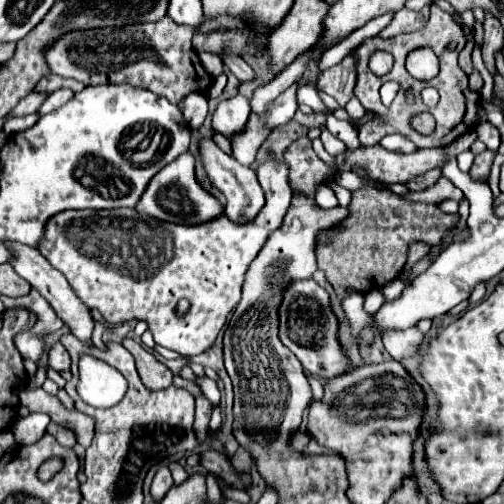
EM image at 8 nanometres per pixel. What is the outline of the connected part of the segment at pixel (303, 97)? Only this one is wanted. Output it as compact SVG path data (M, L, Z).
M301 84L299 94L297 94L297 102L298 104L306 104L313 110L323 110L323 104L319 100L315 84Z

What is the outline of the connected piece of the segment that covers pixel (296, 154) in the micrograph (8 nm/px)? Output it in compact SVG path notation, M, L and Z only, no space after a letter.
M309 138L295 140L287 152L285 162L289 166L289 184L295 192L305 192L313 198L315 186L321 184L329 176L329 168L315 154Z

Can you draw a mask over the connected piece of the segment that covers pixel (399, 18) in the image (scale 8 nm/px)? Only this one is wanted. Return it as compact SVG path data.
M429 6L413 12L413 10L397 10L393 20L389 22L389 26L385 26L377 36L379 38L393 38L393 36L399 36L403 32L417 32L421 30L425 24L427 24L427 18L429 18Z

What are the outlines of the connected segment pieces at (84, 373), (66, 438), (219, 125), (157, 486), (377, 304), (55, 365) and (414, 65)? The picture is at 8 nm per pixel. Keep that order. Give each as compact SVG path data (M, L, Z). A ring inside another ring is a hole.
M81 354L79 376L83 388L79 388L77 392L87 404L95 408L111 408L119 404L123 394L127 392L127 380L123 378L123 374L91 354Z
M51 422L51 424L49 424L49 430L51 430L51 434L55 434L55 438L57 438L61 444L75 444L75 440L77 440L77 434L71 434L71 430L67 430L67 428L61 426L61 424Z
M241 94L235 98L223 100L215 114L213 114L213 128L221 134L237 134L237 130L243 130L243 124L247 124L249 118L249 100Z
M163 466L155 478L153 478L153 484L151 484L151 496L155 502L161 502L163 496L169 492L169 488L173 486L173 478L171 478L171 472L167 466Z
M373 290L373 292L365 294L365 310L367 310L367 312L379 310L383 302L385 302L385 296L383 296L381 290Z
M53 344L47 350L47 366L57 370L57 372L69 370L69 354L67 354L67 350L61 344Z
M429 47L411 51L405 62L407 71L416 79L428 81L439 73L439 60Z

